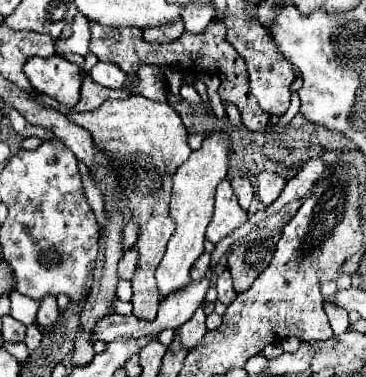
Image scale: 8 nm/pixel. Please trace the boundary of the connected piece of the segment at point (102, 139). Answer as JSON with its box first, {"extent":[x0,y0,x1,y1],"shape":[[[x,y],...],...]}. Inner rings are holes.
{"extent":[69,95,193,321],"shape":[[[131,95],[127,99],[107,99],[95,111],[83,111],[69,115],[73,123],[85,127],[99,149],[113,157],[113,165],[119,169],[119,181],[127,205],[131,207],[131,217],[141,217],[139,225],[139,265],[131,279],[133,285],[133,315],[143,321],[153,321],[159,307],[159,291],[155,285],[155,269],[163,259],[169,237],[175,231],[175,221],[169,215],[171,189],[175,171],[193,153],[187,143],[187,129],[179,113],[165,101],[151,101],[143,95]]]}

